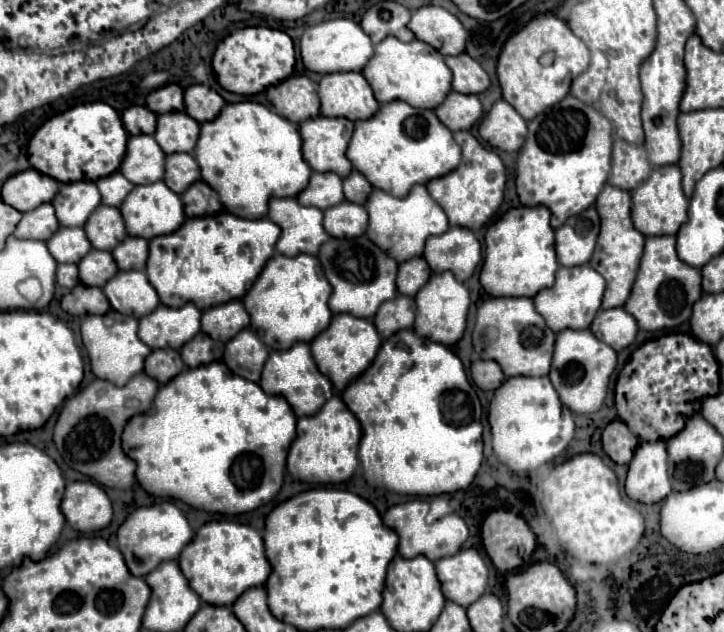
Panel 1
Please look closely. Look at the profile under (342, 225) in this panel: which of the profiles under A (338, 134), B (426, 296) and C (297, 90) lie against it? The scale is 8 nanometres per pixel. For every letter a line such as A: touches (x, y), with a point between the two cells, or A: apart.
A: apart
B: apart
C: apart

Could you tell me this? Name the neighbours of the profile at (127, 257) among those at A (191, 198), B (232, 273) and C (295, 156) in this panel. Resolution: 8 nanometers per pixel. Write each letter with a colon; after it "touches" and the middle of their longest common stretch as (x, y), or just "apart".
A: apart
B: touches (148, 254)
C: apart

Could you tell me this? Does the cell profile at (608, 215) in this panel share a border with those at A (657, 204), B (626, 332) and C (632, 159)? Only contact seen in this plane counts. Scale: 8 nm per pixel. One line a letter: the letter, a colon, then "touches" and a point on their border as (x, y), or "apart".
A: touches (631, 217)
B: touches (612, 308)
C: touches (620, 188)

